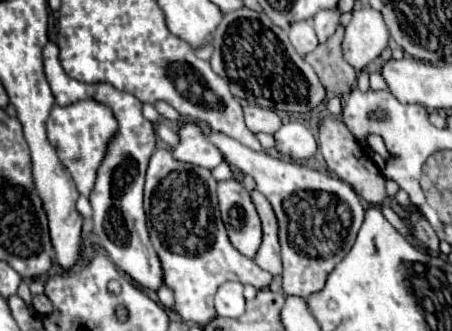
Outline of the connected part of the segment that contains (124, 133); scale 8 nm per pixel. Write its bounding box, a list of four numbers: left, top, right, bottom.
[43,42,163,292]

